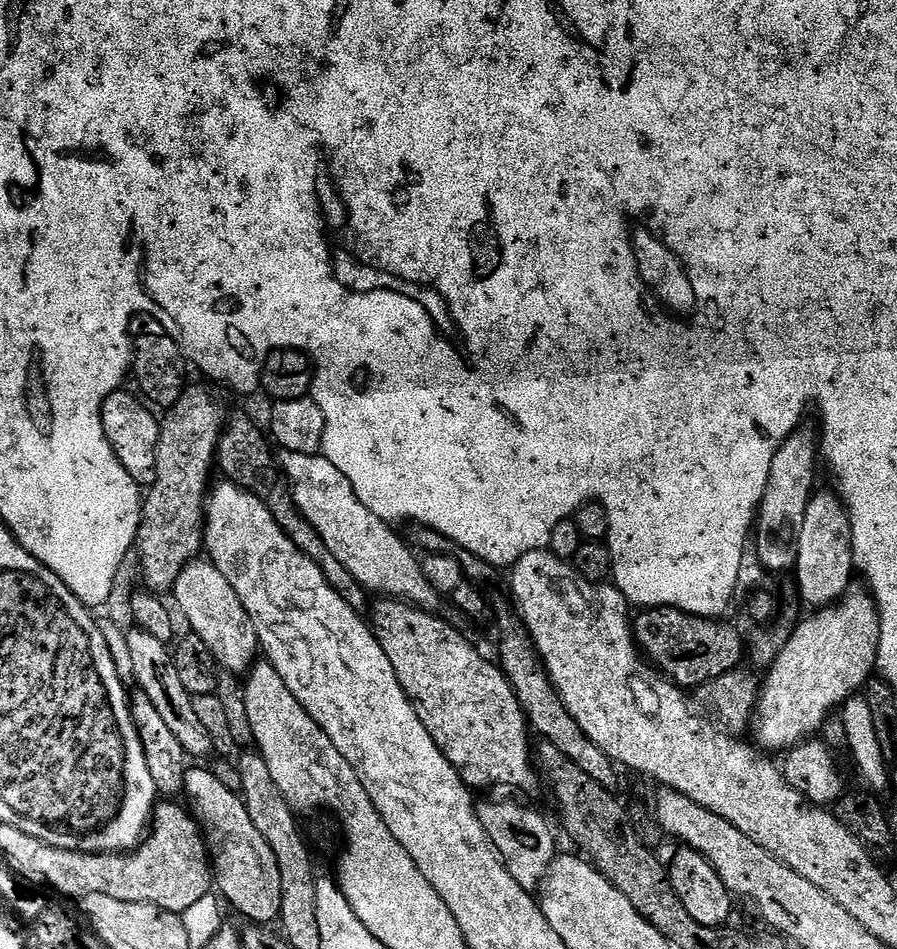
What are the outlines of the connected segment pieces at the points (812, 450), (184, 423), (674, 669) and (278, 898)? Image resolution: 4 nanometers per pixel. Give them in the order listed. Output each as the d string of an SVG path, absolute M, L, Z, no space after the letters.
M801 426L790 432L770 462L770 474L762 502L756 513L754 548L760 564L768 572L791 573L798 558L798 534L802 534L802 522L806 522L806 510L810 506L816 485L816 460L818 464L818 432Z
M185 387L184 392L178 398L178 402L172 408L167 409L162 416L162 427L160 437L158 438L158 466L156 467L156 480L147 489L146 495L142 500L142 523L140 526L140 535L138 537L138 552L140 548L140 568L144 571L144 580L149 589L157 594L164 594L164 591L175 589L176 580L182 574L186 565L193 563L201 555L204 548L204 517L206 515L206 501L210 495L210 483L208 484L208 475L216 464L216 447L220 445L220 434L226 423L226 411L222 405L216 401L216 396L212 392L207 392L204 388Z
M650 608L639 613L640 617L635 617L634 620L634 635L636 637L636 643L643 655L647 657L649 661L655 667L659 668L661 672L664 673L665 676L668 677L669 680L672 681L673 684L677 684L679 688L683 688L685 690L695 690L697 688L701 688L706 682L710 682L714 678L718 678L722 674L726 674L727 672L737 671L741 667L742 661L746 656L746 640L742 635L740 637L740 632L736 628L731 628L728 624L720 624L719 619L709 618L706 616L695 616L694 614L690 614L689 612L683 612L682 610L678 610L677 608Z
M208 766L189 767L183 795L188 796L187 807L204 833L219 895L227 903L229 900L253 925L271 925L271 920L273 923L279 917L282 906L282 874L278 874L278 858L274 858L270 842L266 842L266 838L258 834L254 822L250 822L243 799L226 790Z

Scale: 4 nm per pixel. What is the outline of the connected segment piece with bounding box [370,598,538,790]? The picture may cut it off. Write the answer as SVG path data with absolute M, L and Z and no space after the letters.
M391 598L377 599L371 605L371 612L370 627L372 633L376 635L376 640L382 646L382 650L386 650L386 658L390 658L390 666L394 666L394 674L398 674L398 682L402 686L402 690L410 698L418 718L422 718L422 726L426 726L426 730L430 730L430 738L434 738L438 750L442 750L442 754L446 754L446 758L456 767L456 772L463 778L464 783L468 785L469 789L492 788L495 784L532 784L535 780L538 780L537 773L534 771L534 744L528 741L528 732L530 736L528 716L522 710L522 706L518 702L510 682L505 678L504 671L500 669L499 663L492 661L491 664L458 629L451 628L444 620L439 620L439 615L424 612L421 608L413 608L412 605L406 604L402 600Z

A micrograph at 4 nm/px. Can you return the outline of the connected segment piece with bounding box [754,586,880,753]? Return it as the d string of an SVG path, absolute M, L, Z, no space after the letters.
M853 587L835 604L813 611L809 620L800 620L795 625L793 636L783 647L771 668L767 670L763 677L764 688L762 684L758 692L758 703L754 708L754 732L756 728L757 740L755 743L761 749L769 753L780 751L783 753L813 739L826 722L826 718L843 706L851 696L857 695L868 681L873 679L877 671L880 613L876 611L876 602L872 599L872 593L863 587L860 588Z

